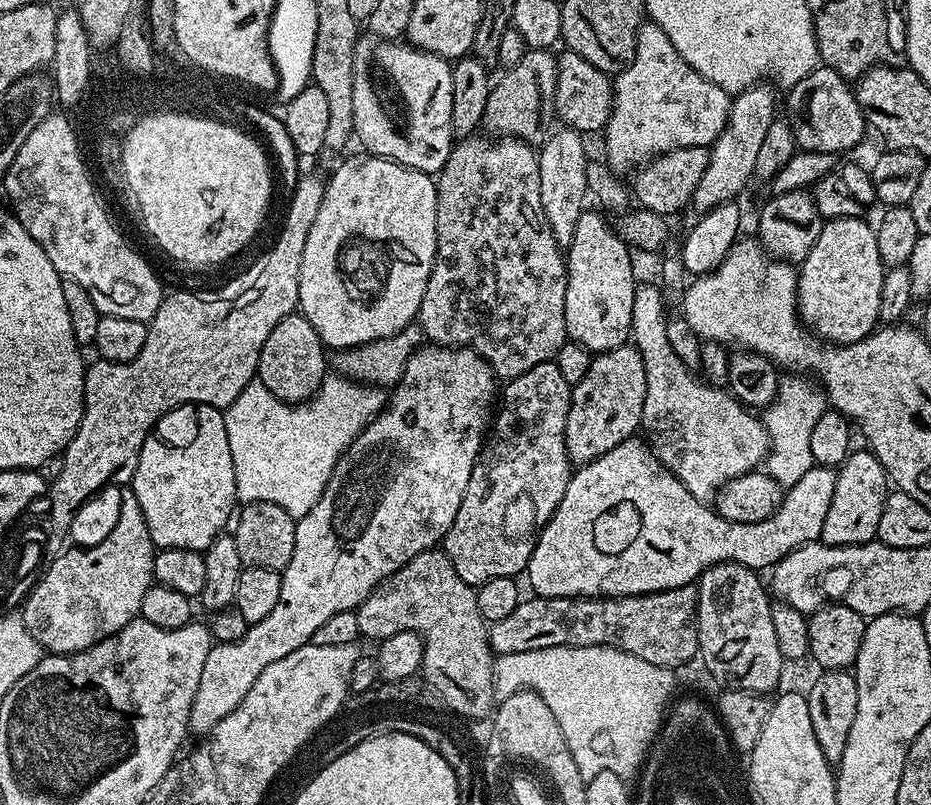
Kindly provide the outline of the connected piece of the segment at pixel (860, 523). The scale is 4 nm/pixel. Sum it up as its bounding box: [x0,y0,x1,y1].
[818,451,890,546]

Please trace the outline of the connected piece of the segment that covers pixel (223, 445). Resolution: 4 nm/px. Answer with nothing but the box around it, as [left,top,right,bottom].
[130,404,237,552]

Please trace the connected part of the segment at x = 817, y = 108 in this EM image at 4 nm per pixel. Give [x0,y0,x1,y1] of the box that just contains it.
[786,66,866,154]

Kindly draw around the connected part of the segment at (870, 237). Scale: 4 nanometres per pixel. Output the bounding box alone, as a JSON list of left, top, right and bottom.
[798,216,886,346]

